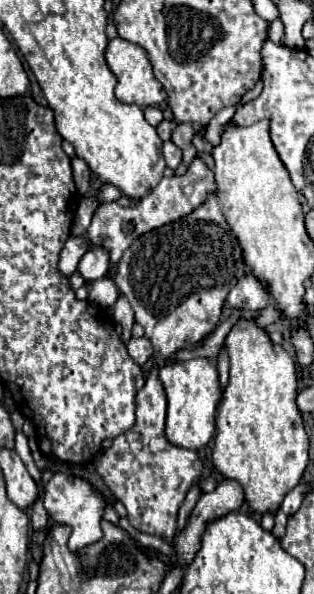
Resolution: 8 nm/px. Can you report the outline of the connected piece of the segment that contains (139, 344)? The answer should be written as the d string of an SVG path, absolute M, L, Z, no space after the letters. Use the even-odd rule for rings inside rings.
M131 338L127 344L127 352L139 366L143 366L145 362L151 360L153 348L151 348L151 342L147 338Z

